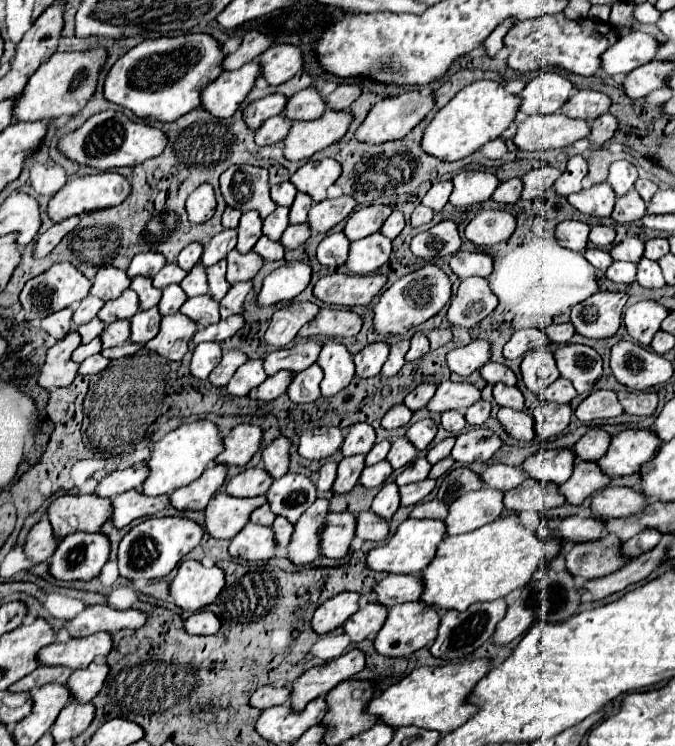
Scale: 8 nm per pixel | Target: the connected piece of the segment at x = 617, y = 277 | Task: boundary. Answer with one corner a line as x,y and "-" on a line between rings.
614,261
612,267
608,267
606,277
610,281
614,281
614,283
630,285
630,283
636,281
636,265
628,265
628,263
622,263
622,261

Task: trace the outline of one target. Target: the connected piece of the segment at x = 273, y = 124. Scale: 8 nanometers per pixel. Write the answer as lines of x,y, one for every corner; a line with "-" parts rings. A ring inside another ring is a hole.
280,115
270,117
268,121
264,121
264,125
260,129
256,129
256,135
254,135
256,145
276,145
276,143
284,141
290,125
292,125
292,121
284,121
284,117
280,117

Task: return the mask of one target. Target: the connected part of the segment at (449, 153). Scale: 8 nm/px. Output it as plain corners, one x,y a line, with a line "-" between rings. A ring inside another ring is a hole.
476,81
456,93
448,105
444,105
434,119
428,123
422,135
422,151
442,159
442,161
458,161
474,151
478,151
484,143
502,135
504,129
514,121
514,115
520,107
520,99
504,91
504,87
496,81

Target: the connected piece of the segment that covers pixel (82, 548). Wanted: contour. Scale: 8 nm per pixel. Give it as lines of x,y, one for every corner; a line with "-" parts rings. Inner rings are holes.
72,533
58,541
54,555
48,559
48,573
58,581
90,581
100,575
108,553
110,541
102,533

